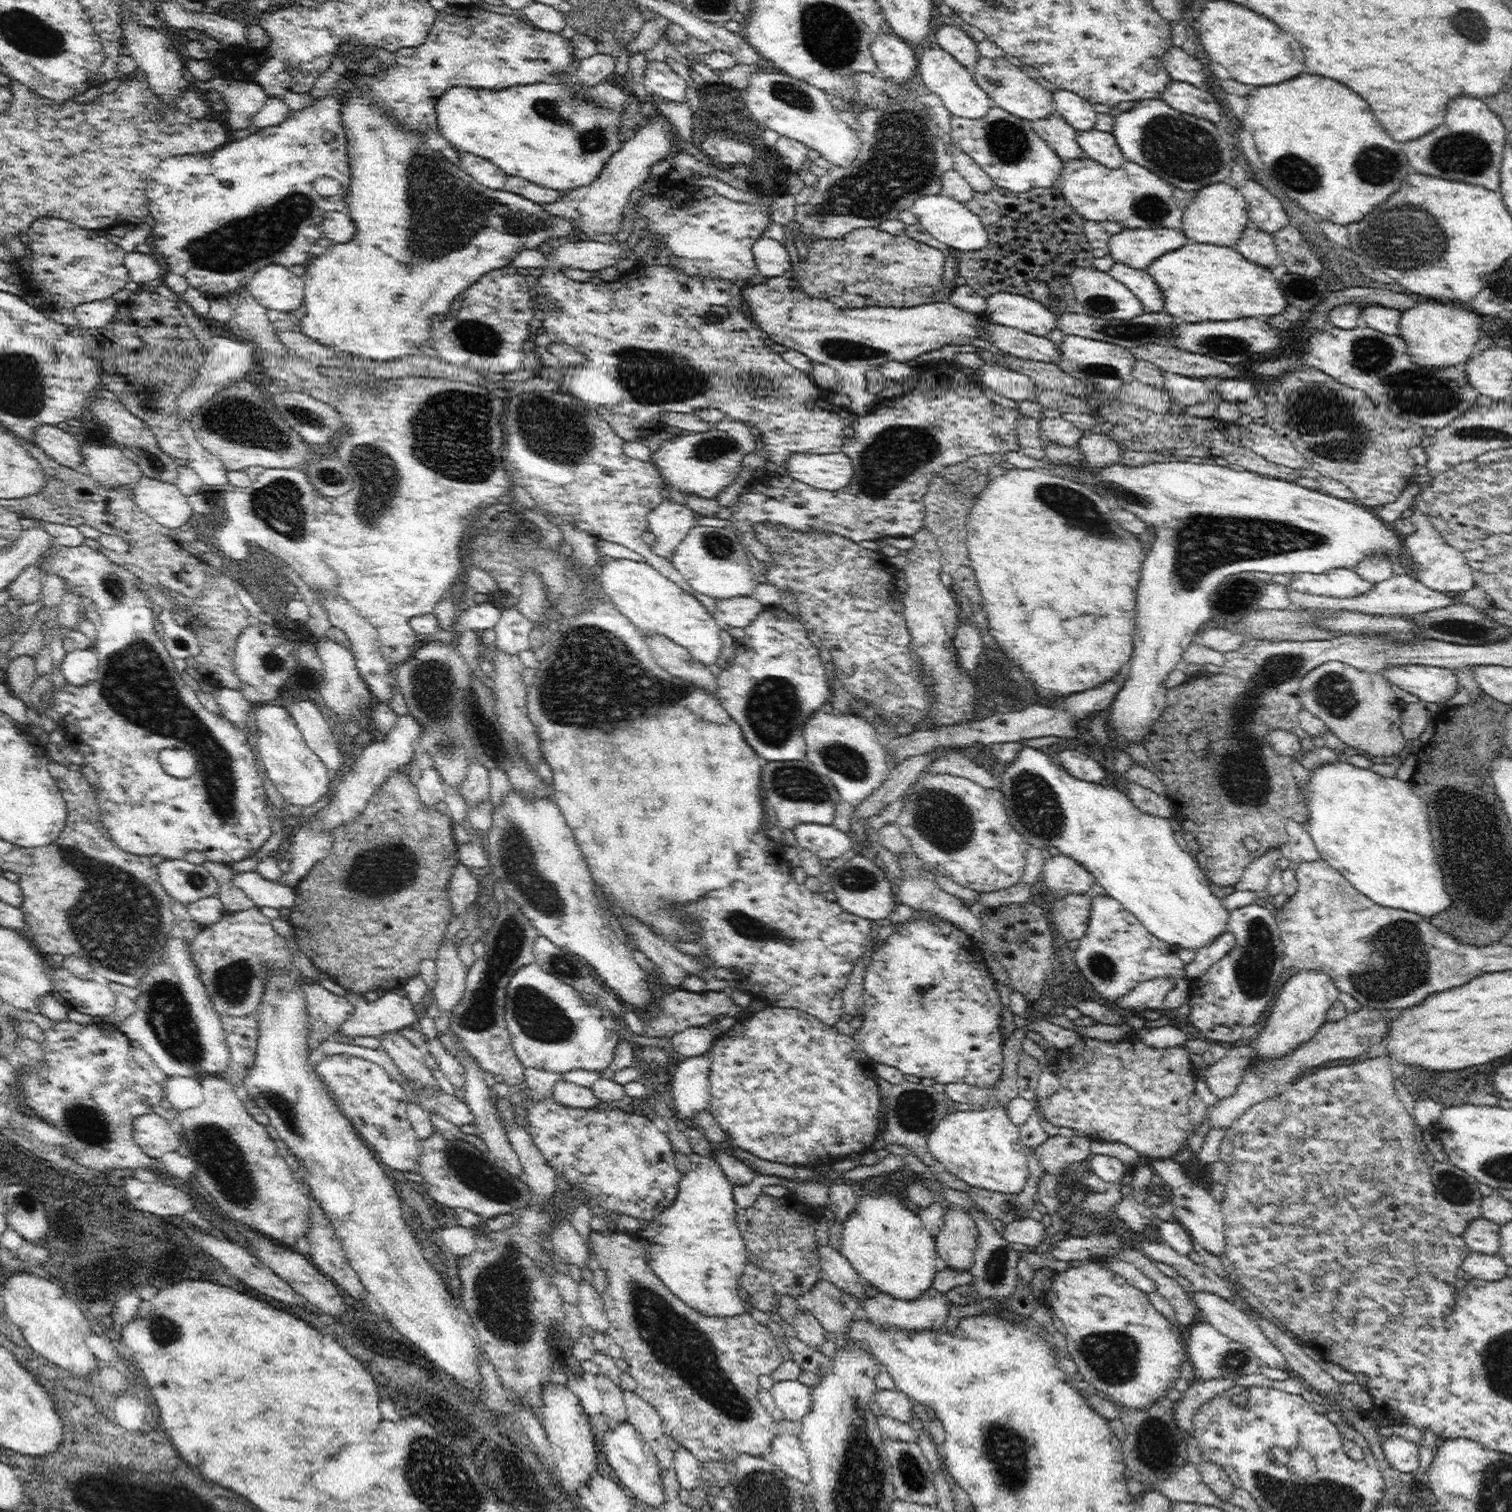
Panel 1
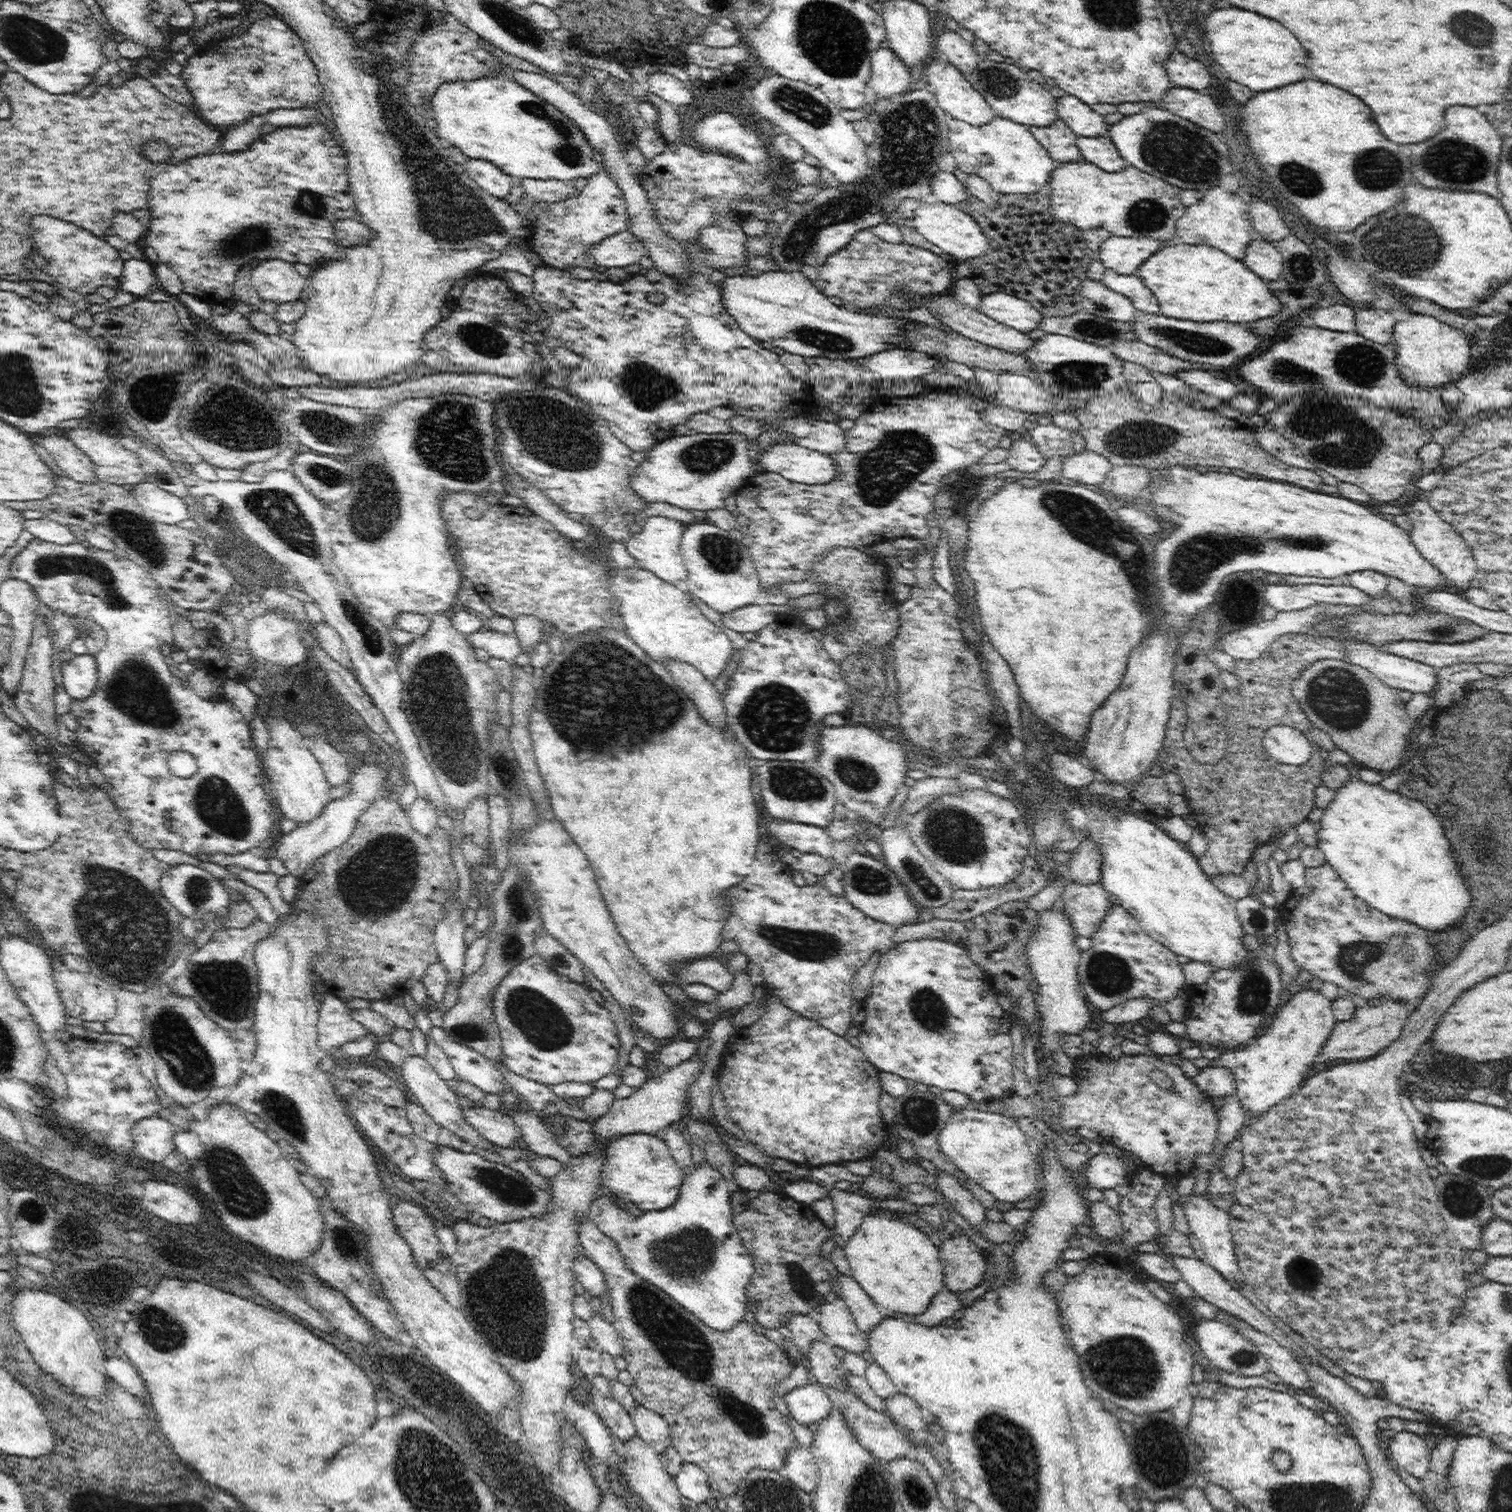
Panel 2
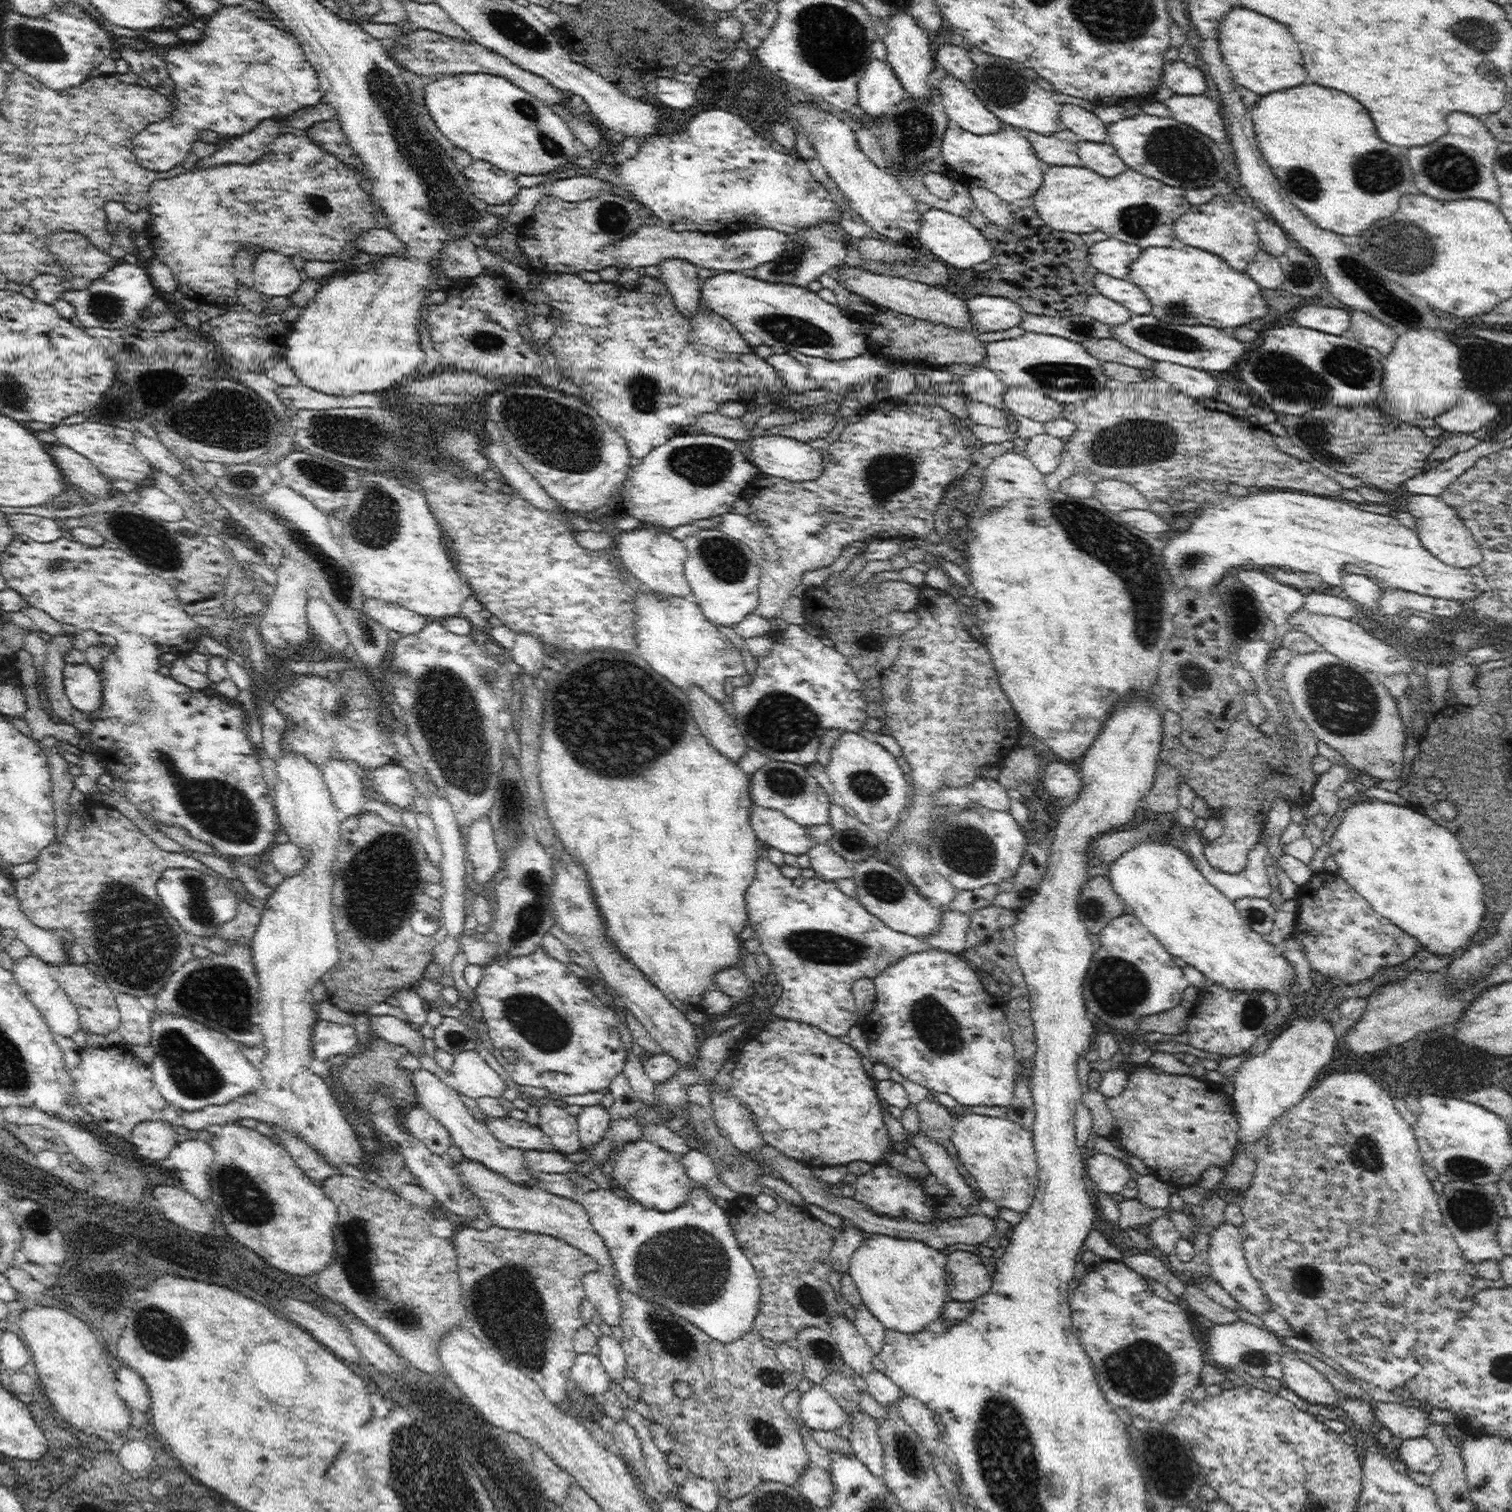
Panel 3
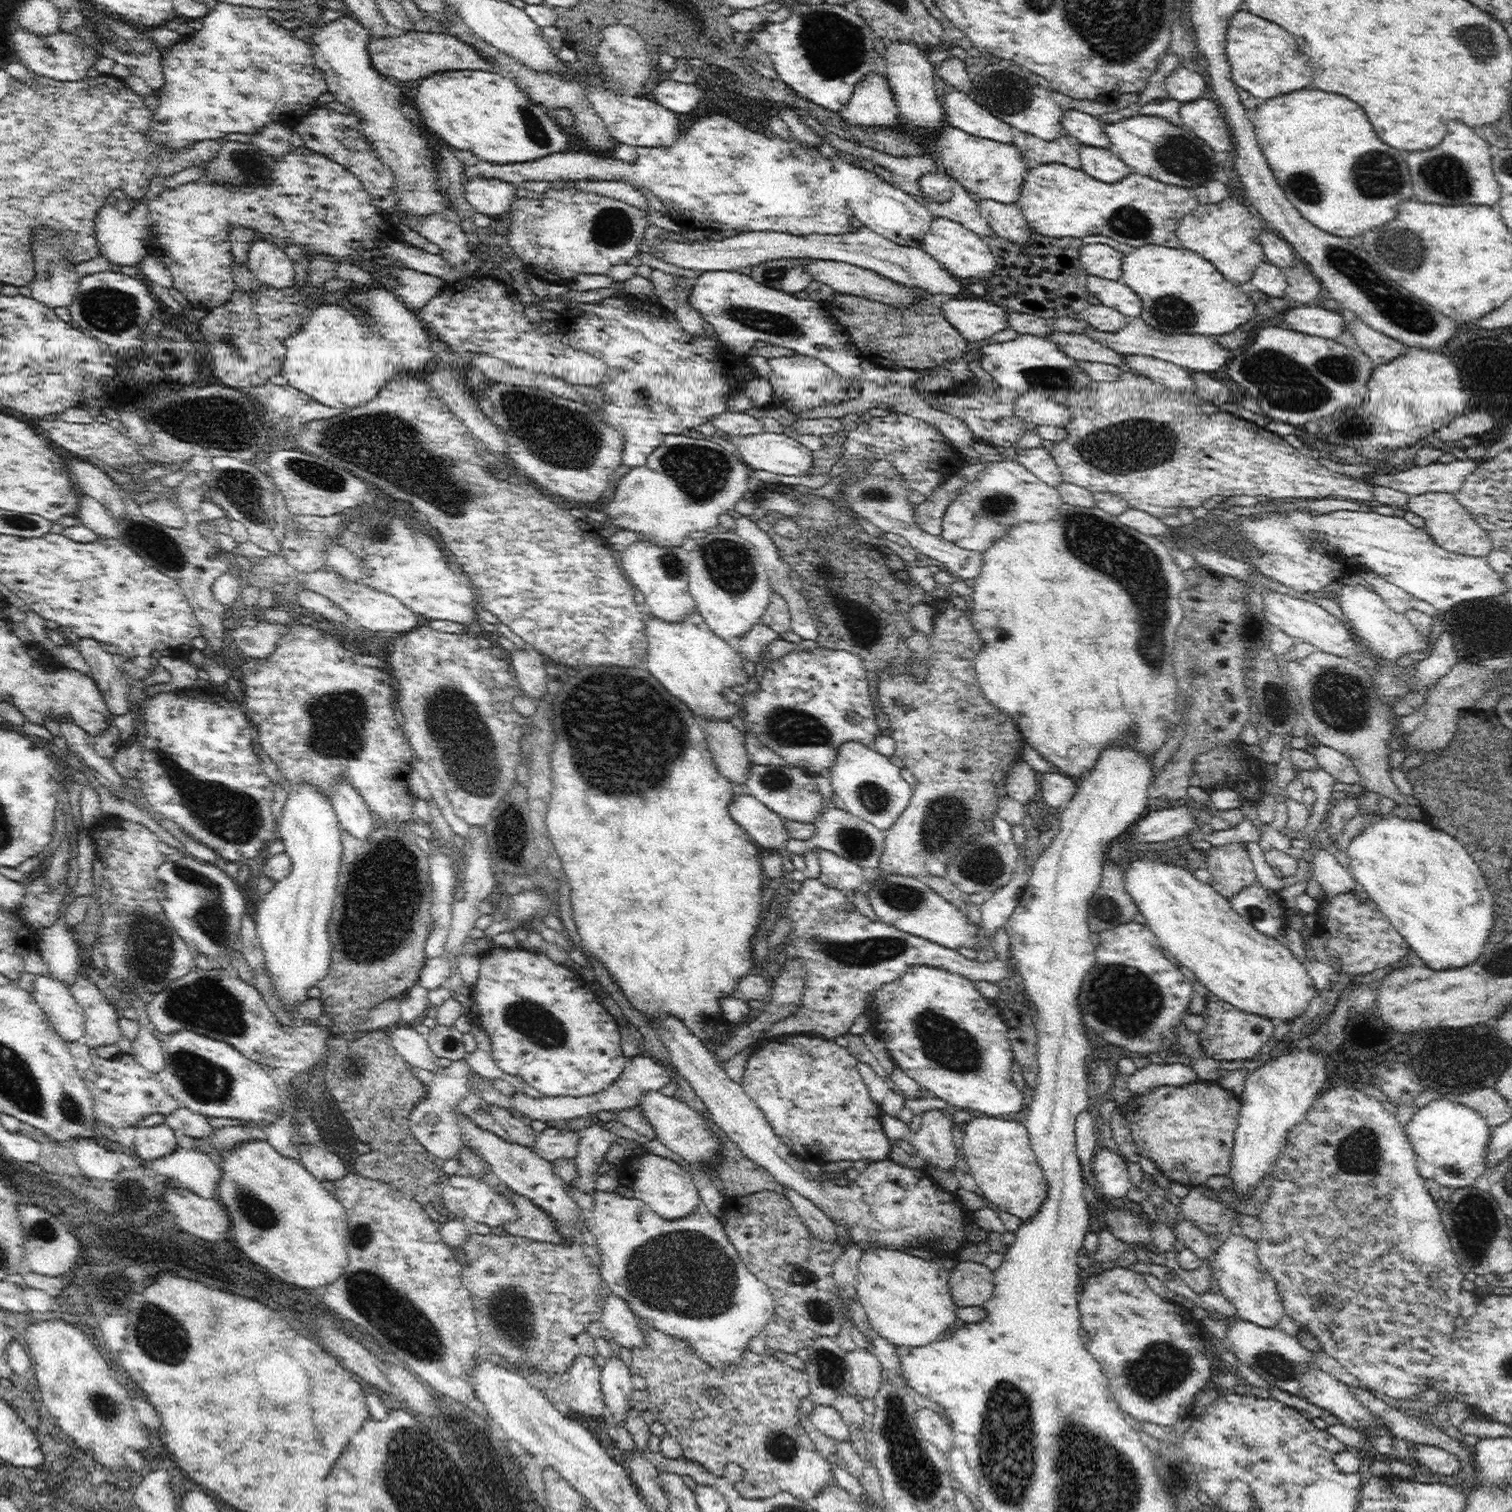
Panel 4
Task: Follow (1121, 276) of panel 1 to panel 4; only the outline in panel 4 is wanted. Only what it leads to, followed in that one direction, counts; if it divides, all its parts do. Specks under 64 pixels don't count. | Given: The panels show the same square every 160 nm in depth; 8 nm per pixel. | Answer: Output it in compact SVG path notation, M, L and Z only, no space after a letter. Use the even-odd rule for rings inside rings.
M1088 276L1086 288L1100 300L1101 304L1116 310L1124 316L1138 317L1140 314L1140 301L1136 295L1120 280L1108 280Z

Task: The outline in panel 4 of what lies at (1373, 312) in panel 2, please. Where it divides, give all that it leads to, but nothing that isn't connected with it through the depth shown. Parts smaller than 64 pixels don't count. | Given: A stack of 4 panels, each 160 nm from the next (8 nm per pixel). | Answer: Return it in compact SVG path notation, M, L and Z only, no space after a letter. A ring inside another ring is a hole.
M1358 318L1353 324L1353 338L1356 339L1360 350L1368 355L1374 366L1387 365L1403 357L1409 351L1409 348L1402 342L1394 341L1392 338L1376 332Z

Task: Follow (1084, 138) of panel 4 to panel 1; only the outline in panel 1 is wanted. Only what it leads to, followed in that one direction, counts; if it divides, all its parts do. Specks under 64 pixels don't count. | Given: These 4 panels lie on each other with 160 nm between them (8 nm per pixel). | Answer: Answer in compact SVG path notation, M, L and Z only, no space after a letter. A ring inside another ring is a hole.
M1059 89L1054 93L1055 111L1064 117L1078 133L1092 130L1098 120L1098 112L1091 102L1073 92Z

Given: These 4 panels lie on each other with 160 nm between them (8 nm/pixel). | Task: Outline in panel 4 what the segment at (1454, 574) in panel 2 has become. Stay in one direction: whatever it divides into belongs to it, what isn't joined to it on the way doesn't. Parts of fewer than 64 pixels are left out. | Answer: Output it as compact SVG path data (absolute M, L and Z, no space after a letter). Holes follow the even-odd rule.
M1446 491L1411 495L1404 508L1424 518L1426 529L1440 546L1459 551L1460 554L1489 555L1492 552L1491 534L1476 521L1471 511L1456 498L1455 493Z

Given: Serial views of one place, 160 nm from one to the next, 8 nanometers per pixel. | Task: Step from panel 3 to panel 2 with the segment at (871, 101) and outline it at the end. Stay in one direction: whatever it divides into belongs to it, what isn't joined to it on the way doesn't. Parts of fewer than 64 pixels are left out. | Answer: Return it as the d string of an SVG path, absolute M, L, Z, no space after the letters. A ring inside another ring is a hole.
M880 49L872 54L866 88L874 92L875 102L904 94L908 89L909 81L908 69L896 60L892 51Z

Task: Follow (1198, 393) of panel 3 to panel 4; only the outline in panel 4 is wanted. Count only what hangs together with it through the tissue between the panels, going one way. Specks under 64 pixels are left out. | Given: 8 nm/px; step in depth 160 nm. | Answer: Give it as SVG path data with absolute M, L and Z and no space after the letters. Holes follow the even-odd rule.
M1122 354L1120 359L1134 372L1146 376L1159 384L1181 389L1194 389L1194 383L1190 380L1191 371L1151 356L1141 354Z

